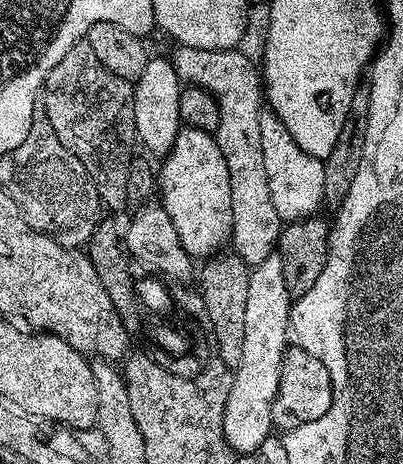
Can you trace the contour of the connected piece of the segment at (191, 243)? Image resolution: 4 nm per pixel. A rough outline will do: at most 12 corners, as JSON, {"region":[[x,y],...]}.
{"region":[[184,126],[156,192],[191,258],[231,243],[217,139]]}

